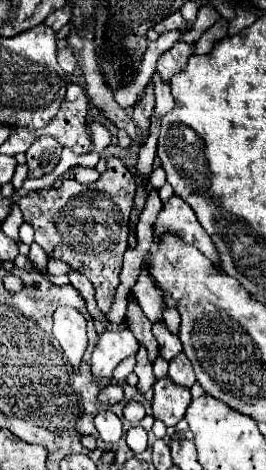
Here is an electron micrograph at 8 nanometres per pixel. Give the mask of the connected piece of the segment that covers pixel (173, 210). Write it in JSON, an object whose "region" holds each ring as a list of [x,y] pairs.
{"region":[[[171,196],[167,202],[163,202],[163,208],[153,224],[153,238],[159,240],[163,234],[173,232],[179,238],[183,238],[187,244],[197,246],[217,270],[221,270],[221,260],[217,254],[217,248],[209,234],[201,228],[199,220],[195,218],[195,212],[177,196]]]}

